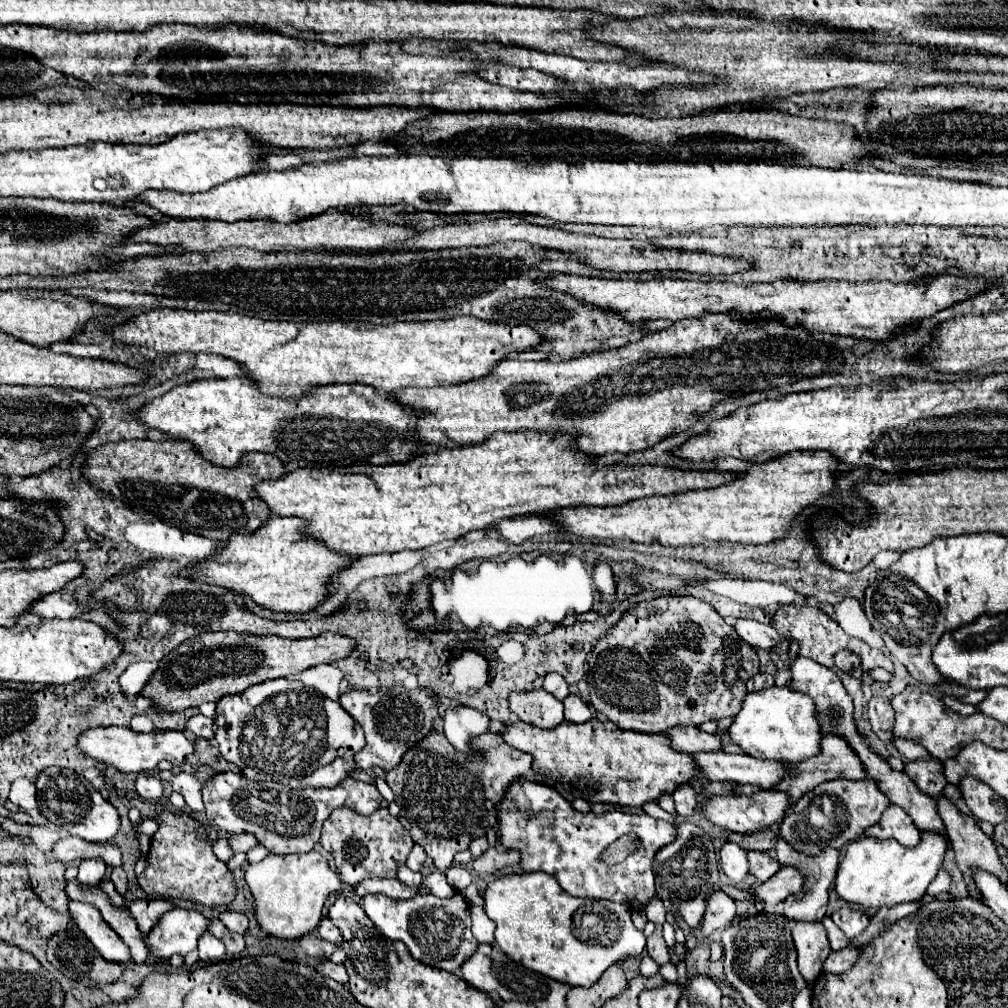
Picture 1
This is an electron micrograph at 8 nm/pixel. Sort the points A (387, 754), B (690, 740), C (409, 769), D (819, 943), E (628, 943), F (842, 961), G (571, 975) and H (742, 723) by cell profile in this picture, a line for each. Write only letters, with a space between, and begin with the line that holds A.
A
B
C
D
E G
F
H

